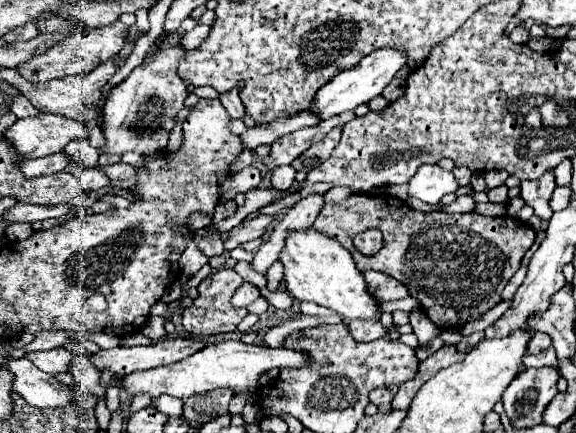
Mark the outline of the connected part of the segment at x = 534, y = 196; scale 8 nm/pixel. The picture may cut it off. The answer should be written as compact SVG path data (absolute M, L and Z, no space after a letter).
M546 172L538 180L524 180L520 184L520 188L522 188L522 194L520 196L524 198L524 202L534 208L534 214L540 220L548 222L552 218L552 208L550 208L548 202L550 202L550 196L552 196L554 188L556 188L554 172Z

